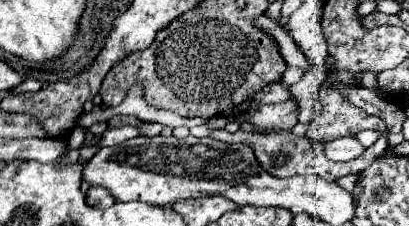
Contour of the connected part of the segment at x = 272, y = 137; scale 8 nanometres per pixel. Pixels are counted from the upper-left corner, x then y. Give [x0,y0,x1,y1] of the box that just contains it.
[213,129,387,181]

